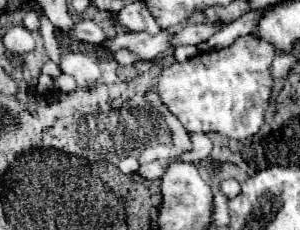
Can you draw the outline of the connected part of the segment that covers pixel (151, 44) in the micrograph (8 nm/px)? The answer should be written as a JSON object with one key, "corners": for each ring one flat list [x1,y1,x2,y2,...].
{"corners":[[162,30,156,36,150,36,146,32,140,34,120,34,114,40,108,40,104,44,108,50,118,50,118,48,130,48,134,50,142,60,156,60,168,50,168,34]]}

